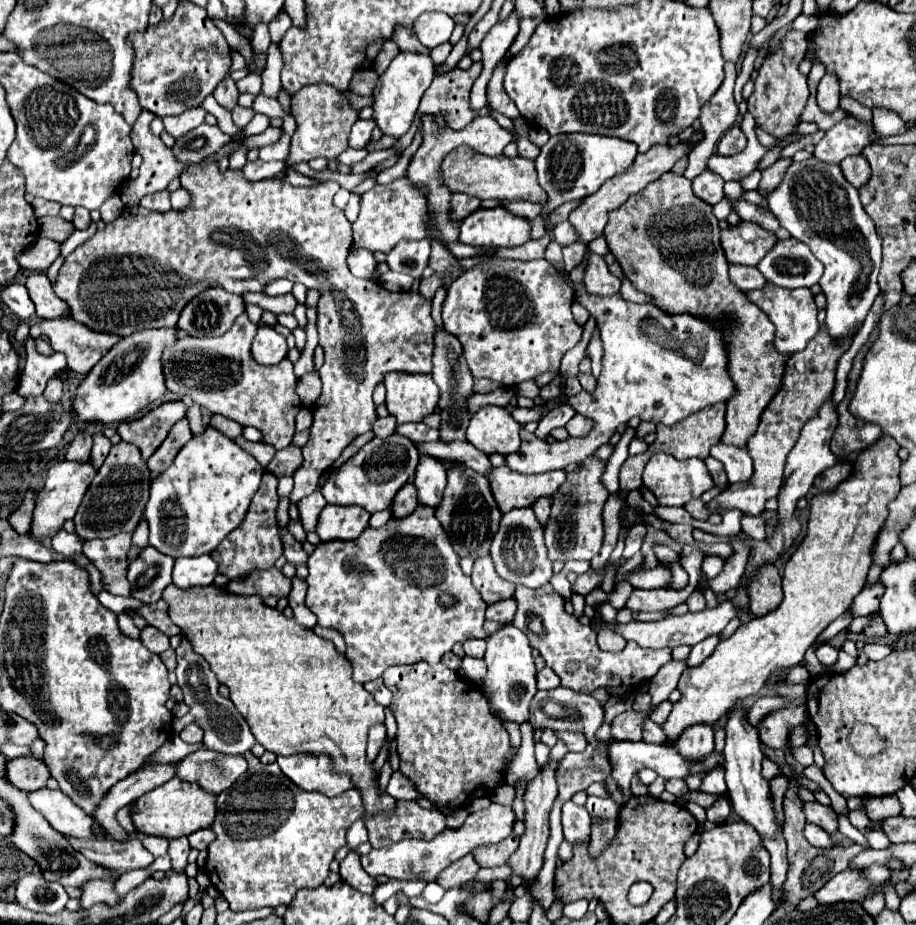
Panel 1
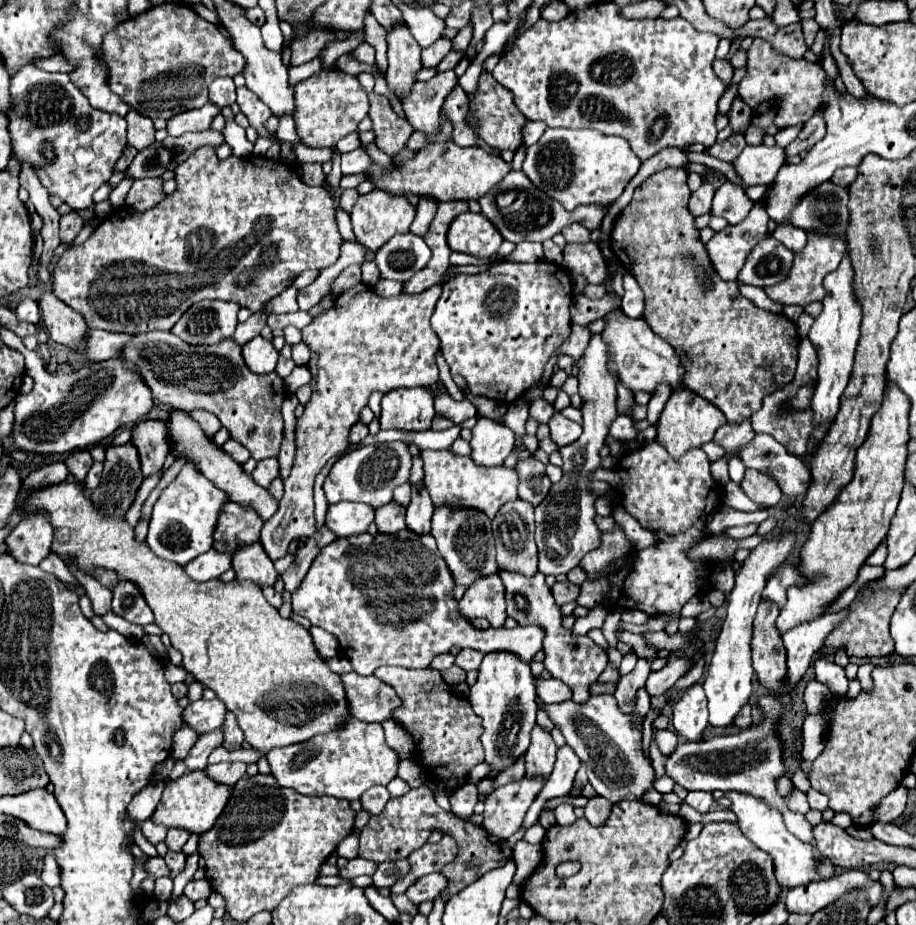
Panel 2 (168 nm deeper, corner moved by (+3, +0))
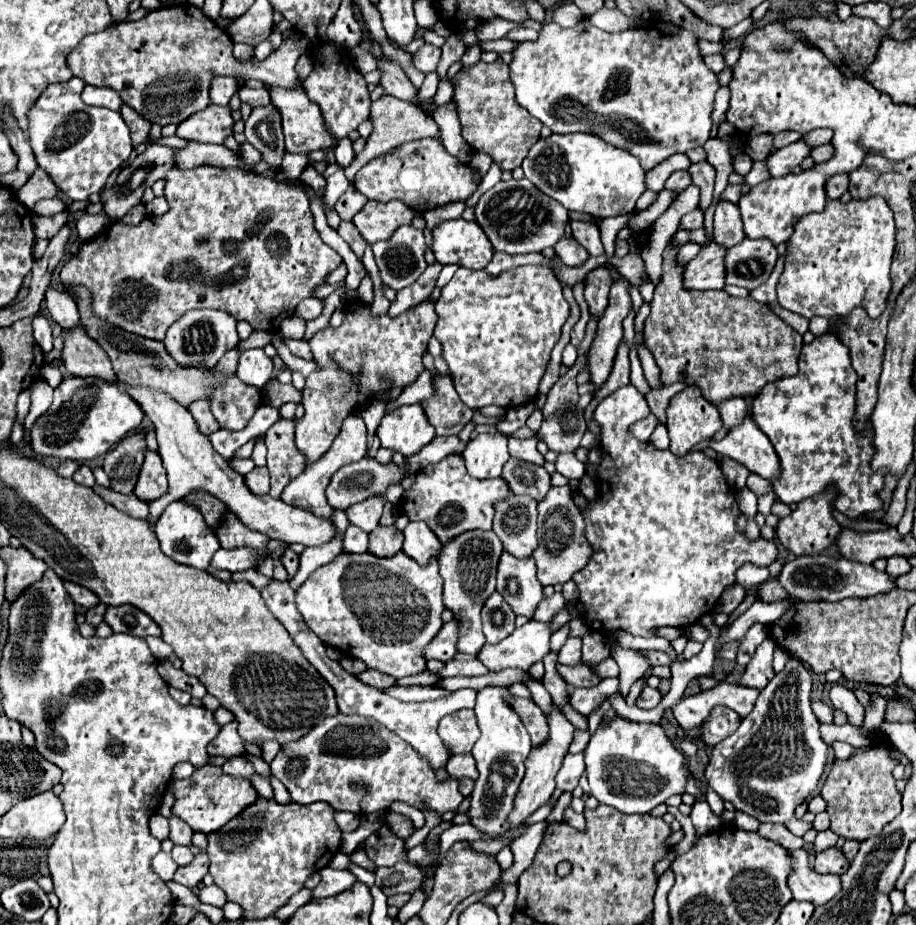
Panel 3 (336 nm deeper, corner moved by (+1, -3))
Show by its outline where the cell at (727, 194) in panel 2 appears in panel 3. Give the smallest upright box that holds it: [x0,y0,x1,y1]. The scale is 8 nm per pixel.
[714,200,744,248]

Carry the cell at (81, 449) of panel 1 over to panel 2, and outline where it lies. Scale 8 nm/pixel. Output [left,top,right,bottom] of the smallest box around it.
[66,449,92,481]

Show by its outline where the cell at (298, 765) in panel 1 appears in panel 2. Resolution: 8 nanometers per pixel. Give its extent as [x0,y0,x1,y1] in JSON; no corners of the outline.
[266,717,400,801]

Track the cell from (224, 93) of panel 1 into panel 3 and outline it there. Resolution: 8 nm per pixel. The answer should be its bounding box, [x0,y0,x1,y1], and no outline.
[210,76,238,106]

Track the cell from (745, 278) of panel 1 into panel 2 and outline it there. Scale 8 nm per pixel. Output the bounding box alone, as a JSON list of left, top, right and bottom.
[768,233,846,307]

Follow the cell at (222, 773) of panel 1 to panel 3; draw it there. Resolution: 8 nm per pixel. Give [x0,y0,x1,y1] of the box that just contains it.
[222,758,254,778]

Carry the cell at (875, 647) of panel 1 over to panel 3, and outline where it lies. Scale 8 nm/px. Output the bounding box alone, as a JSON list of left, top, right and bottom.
[864,694,886,730]

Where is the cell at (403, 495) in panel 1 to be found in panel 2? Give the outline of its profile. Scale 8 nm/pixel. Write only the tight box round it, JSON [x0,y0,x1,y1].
[376,503,406,535]

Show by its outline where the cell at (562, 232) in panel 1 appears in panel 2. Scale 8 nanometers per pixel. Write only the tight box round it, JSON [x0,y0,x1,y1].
[562,223,590,243]

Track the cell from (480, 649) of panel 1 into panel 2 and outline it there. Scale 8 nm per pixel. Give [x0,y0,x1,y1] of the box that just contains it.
[456,649,482,671]

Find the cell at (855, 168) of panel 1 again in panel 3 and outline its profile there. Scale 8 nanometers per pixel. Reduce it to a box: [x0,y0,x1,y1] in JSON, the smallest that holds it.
[826,174,850,198]

